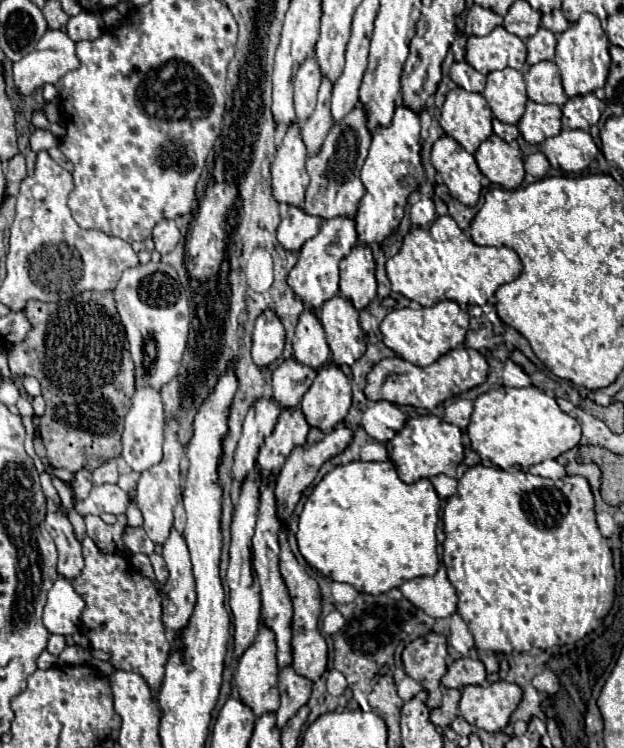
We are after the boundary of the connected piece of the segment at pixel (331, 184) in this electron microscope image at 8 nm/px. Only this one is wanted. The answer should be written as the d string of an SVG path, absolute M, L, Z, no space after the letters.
M358 104L346 120L338 122L332 126L330 134L326 136L322 150L318 156L306 160L306 170L310 176L310 184L306 190L306 202L302 210L310 216L318 216L322 220L332 220L332 218L354 218L360 206L360 200L364 196L362 182L358 180L358 172L362 170L362 164L368 156L370 148L370 132L364 124L364 112L362 106Z

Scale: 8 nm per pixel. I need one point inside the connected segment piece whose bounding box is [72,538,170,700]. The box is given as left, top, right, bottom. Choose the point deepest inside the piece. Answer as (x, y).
(122, 616)

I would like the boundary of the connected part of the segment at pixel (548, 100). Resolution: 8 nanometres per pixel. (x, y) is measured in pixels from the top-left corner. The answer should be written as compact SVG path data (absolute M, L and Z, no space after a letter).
M538 62L528 66L524 74L528 98L538 104L558 104L564 106L568 96L562 88L560 72L554 62Z

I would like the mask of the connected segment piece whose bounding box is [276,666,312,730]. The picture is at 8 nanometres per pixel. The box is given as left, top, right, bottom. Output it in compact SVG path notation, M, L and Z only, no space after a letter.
M288 666L280 672L278 690L280 690L282 704L276 712L276 720L278 720L276 726L282 730L286 726L286 722L298 712L298 708L308 702L310 692L312 692L312 682L306 680L304 676L298 676L294 672L294 668Z

